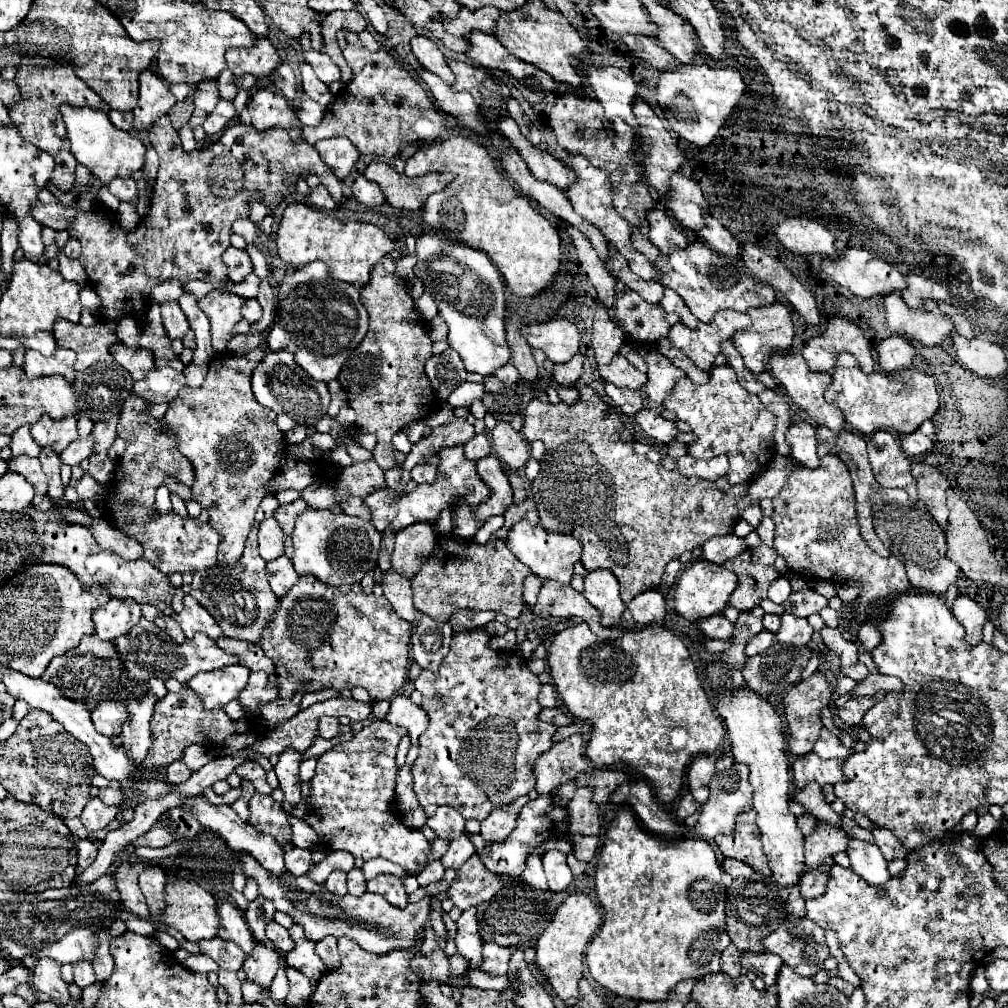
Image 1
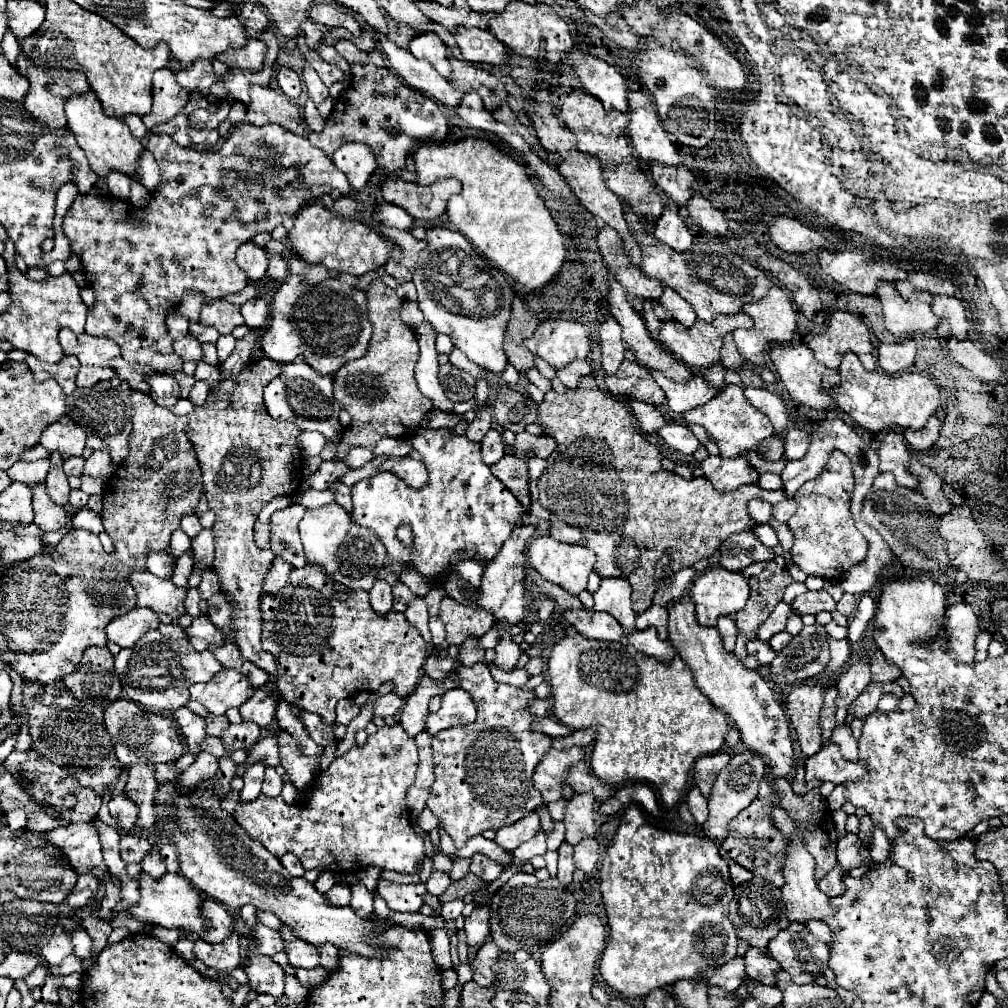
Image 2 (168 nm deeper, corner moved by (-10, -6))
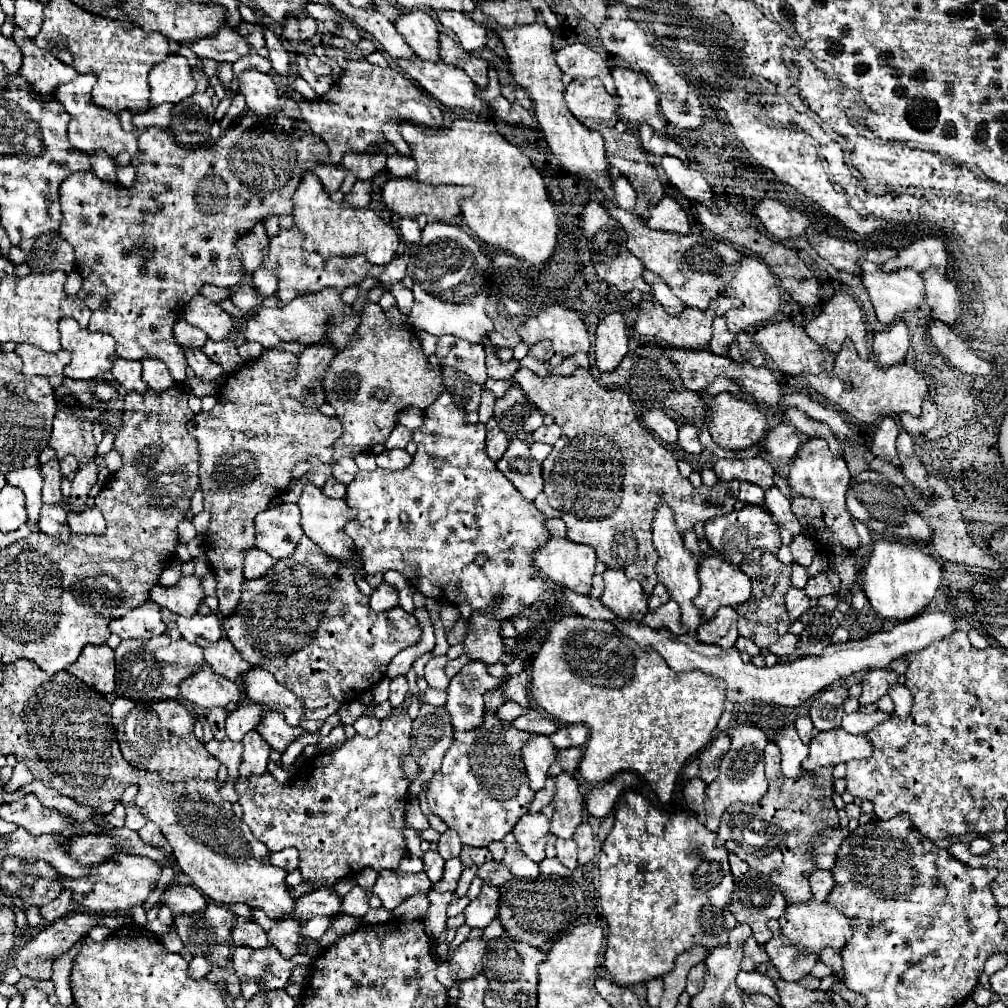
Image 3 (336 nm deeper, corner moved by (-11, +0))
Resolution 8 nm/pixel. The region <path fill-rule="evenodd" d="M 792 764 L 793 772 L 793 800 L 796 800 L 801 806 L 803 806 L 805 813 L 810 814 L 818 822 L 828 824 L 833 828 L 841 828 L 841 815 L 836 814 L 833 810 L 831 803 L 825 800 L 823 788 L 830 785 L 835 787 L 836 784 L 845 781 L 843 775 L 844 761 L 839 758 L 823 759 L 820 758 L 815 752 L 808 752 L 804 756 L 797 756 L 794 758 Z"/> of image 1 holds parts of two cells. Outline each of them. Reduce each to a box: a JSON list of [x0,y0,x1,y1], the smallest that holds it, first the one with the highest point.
[[791,751,845,790],[793,782,841,828]]

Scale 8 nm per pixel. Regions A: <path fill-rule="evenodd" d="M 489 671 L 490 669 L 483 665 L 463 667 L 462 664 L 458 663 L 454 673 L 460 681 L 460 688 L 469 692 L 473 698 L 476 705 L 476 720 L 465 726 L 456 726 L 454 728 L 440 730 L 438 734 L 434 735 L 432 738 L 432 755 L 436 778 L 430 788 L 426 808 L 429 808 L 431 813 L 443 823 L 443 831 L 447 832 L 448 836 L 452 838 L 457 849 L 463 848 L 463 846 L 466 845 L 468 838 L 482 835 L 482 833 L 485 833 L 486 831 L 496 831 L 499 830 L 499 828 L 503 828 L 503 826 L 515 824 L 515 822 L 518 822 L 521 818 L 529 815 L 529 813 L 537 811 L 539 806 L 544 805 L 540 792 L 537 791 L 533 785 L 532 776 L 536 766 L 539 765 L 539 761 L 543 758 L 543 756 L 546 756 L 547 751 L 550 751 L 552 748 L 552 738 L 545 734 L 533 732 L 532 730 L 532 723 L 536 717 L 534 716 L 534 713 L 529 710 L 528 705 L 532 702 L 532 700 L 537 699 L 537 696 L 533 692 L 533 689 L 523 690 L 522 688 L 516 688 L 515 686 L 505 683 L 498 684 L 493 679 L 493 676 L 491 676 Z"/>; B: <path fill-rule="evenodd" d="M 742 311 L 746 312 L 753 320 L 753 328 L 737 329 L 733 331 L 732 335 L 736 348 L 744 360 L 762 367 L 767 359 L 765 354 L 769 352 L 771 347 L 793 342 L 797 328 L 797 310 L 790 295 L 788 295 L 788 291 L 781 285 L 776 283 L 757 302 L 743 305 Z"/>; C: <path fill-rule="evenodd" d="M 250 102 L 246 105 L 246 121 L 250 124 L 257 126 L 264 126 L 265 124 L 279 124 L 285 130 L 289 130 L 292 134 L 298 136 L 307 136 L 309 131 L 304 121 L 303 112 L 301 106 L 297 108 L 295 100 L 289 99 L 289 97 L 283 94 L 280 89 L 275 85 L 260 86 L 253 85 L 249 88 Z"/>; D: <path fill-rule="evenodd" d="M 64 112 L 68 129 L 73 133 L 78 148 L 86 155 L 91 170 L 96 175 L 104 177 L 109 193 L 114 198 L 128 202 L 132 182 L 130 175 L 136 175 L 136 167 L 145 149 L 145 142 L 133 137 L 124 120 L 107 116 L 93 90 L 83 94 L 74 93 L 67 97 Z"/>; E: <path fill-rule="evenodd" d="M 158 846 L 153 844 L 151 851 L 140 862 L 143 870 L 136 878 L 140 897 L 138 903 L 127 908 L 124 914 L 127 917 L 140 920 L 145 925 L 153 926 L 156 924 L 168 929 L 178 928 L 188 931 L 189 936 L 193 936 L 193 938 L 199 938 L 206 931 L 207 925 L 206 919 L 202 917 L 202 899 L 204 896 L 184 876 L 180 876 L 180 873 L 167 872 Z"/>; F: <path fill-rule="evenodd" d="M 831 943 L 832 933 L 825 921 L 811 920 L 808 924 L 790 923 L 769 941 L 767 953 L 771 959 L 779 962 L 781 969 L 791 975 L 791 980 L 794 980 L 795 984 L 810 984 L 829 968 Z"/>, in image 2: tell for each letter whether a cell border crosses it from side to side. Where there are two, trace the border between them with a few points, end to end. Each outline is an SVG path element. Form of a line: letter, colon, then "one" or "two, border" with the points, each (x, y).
A: one
B: one
C: one
D: two, border (129, 175), (113, 170), (104, 177)
E: two, border (142, 870), (153, 878), (157, 878), (166, 872)
F: two, border (806, 924), (810, 933), (817, 940), (822, 940), (830, 946)

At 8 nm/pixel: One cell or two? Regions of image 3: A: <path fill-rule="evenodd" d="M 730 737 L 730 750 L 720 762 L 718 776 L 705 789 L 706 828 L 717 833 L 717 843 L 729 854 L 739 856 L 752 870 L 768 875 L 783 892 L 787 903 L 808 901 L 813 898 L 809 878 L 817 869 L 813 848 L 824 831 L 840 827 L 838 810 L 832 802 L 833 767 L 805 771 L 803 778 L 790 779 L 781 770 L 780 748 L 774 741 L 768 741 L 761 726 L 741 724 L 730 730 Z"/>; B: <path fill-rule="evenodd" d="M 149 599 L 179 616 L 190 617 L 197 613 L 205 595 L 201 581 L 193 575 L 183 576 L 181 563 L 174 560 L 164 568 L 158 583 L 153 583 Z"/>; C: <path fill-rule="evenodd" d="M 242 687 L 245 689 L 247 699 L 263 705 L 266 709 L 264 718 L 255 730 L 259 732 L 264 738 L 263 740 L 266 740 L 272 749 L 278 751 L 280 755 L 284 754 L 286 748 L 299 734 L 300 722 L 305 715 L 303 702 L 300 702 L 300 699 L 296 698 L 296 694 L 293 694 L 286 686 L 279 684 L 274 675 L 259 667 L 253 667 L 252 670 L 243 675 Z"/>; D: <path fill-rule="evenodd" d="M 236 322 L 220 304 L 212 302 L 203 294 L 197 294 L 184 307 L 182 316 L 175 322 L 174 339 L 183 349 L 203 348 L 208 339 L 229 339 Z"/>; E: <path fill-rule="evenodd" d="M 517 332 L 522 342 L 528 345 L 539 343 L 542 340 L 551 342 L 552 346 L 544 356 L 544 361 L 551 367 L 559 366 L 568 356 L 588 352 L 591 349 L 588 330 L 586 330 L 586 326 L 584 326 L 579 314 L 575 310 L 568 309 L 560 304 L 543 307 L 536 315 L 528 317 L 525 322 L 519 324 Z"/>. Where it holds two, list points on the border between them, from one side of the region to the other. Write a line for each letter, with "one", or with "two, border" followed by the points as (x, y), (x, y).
A: two, border (768, 741), (763, 752), (767, 789), (752, 803), (732, 803), (721, 814), (717, 832)
B: two, border (182, 574), (174, 585), (158, 583)
C: two, border (266, 710), (277, 710), (284, 716), (284, 720), (289, 725), (295, 726), (298, 729)
D: two, border (182, 316), (192, 325), (201, 329), (208, 338)
E: one

